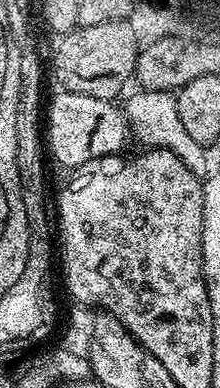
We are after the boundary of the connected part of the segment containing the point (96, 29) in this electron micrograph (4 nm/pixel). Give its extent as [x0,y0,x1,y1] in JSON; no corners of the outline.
[52,20,142,101]

